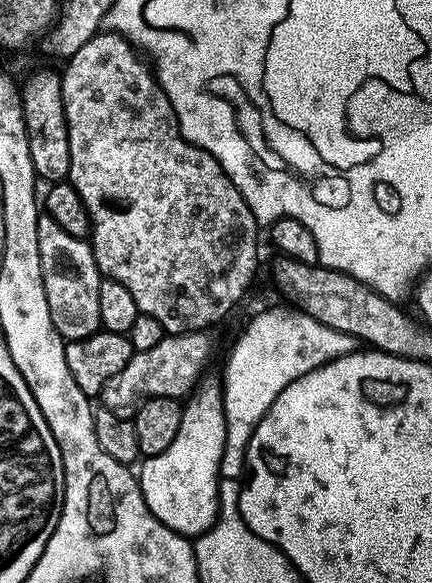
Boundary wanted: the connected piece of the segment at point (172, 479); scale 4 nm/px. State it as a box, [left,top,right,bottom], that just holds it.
[139,393,227,539]

